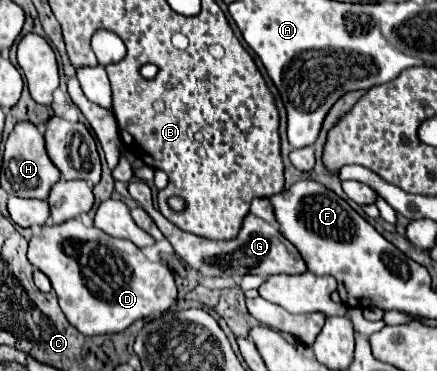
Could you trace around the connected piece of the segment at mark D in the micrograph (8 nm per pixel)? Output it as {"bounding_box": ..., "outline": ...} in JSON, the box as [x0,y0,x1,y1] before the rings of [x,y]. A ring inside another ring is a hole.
{"bounding_box":[29,220,177,336],"outline":[[[67,220],[59,226],[41,226],[29,240],[29,262],[39,268],[53,284],[59,306],[69,324],[85,336],[117,334],[141,318],[153,318],[177,302],[177,286],[171,270],[163,262],[151,262],[133,242],[111,238],[99,228],[85,228],[79,220]]]}

